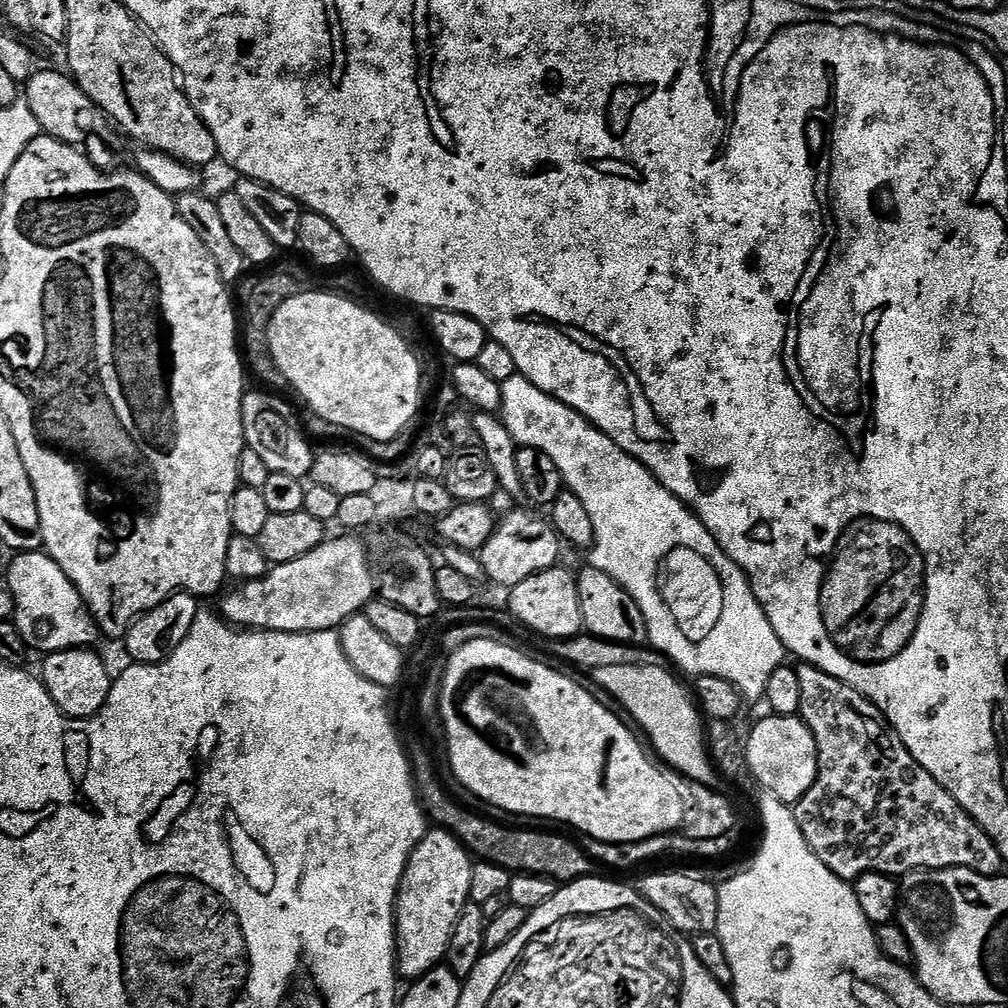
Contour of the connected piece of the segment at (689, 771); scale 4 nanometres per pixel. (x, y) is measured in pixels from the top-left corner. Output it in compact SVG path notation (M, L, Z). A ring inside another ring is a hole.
M609 666L595 672L594 680L598 687L605 688L636 719L635 727L641 733L644 731L648 735L647 743L649 745L652 743L656 747L655 755L669 769L677 768L682 775L689 776L693 780L693 785L712 786L715 780L718 780L718 773L715 764L712 763L708 755L705 721L702 719L702 713L694 703L689 689L687 692L670 673L668 668L659 668L658 666Z

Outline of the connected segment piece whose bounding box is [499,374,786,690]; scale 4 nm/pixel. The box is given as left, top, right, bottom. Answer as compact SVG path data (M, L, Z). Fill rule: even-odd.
M518 374L514 378L510 378L500 386L500 389L502 390L502 402L500 403L499 415L502 417L506 430L516 440L517 445L525 448L537 448L546 454L561 472L561 478L567 491L573 492L581 500L586 513L590 514L590 521L594 526L593 543L590 549L590 555L592 555L591 567L602 570L602 574L610 574L610 578L614 578L614 582L623 586L630 594L630 598L634 598L634 602L638 602L638 610L642 610L642 618L646 618L651 647L655 648L657 652L664 653L669 661L673 665L677 664L682 671L692 672L693 677L717 676L718 678L726 678L726 682L730 682L734 687L741 690L747 690L747 688L763 690L766 682L770 682L770 674L774 674L774 670L778 670L785 663L786 649L783 642L778 638L778 634L774 634L774 626L770 626L762 606L757 602L756 595L752 593L752 588L749 586L744 572L721 550L716 539L709 534L704 523L700 521L699 516L688 505L683 504L673 492L667 492L648 469L642 467L630 454L623 452L606 433L599 432L580 413L575 412L573 408L566 407L561 400L555 400L554 397L538 390L538 386L531 384L525 376Z

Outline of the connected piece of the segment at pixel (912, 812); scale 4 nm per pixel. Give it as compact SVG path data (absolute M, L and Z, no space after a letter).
M800 662L795 665L798 674L798 682L802 693L802 706L800 707L800 719L804 725L814 734L814 742L818 750L818 774L814 778L814 786L806 790L806 794L794 806L798 830L802 830L802 838L810 846L810 850L822 861L838 878L854 882L862 874L877 872L883 876L893 878L903 878L910 872L923 872L925 870L935 870L937 868L969 868L983 876L998 876L1005 871L1006 862L1000 856L1000 851L996 849L995 842L985 834L984 829L972 819L971 814L964 809L957 800L952 797L948 789L943 788L931 774L906 750L906 746L900 741L900 735L896 733L891 724L885 720L884 715L872 705L855 688L848 684L843 684L838 678L826 674L820 668L815 668L813 664Z

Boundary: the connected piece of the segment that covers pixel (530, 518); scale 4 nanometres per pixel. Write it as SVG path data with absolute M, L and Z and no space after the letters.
M512 512L504 521L497 523L492 529L492 536L479 549L478 557L484 567L484 575L493 584L510 590L518 586L518 582L526 582L539 572L557 567L562 539L547 519L535 516L532 512Z

